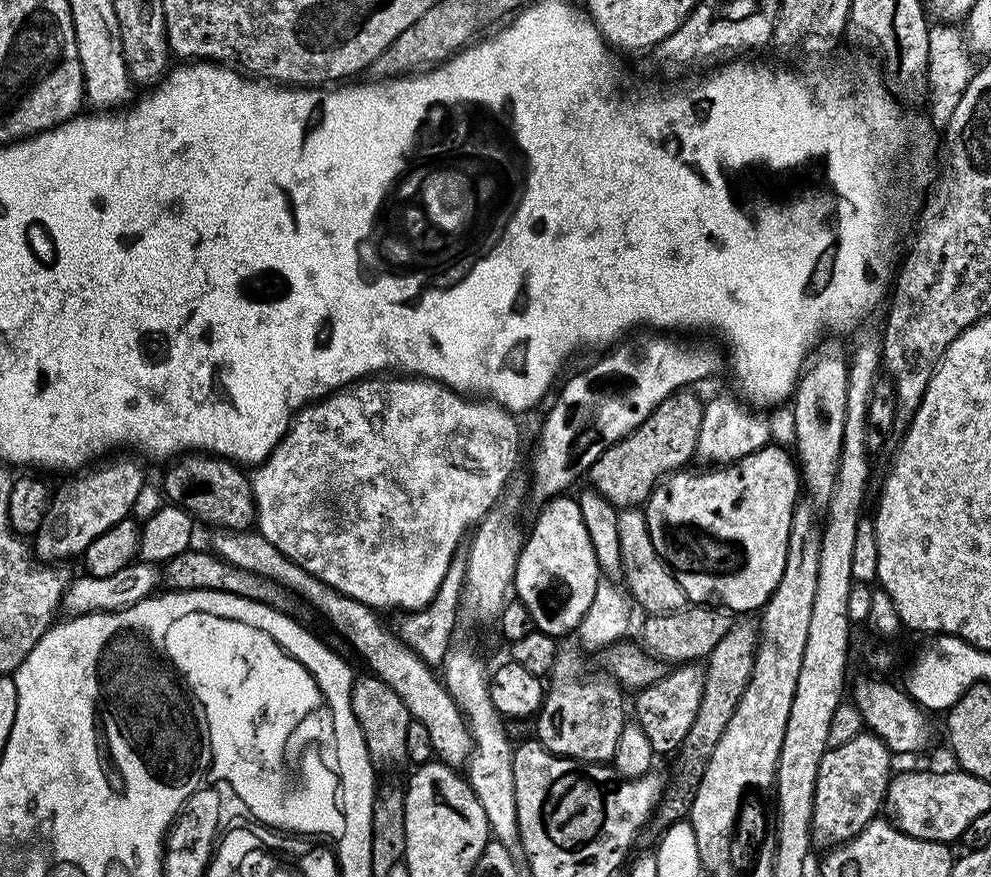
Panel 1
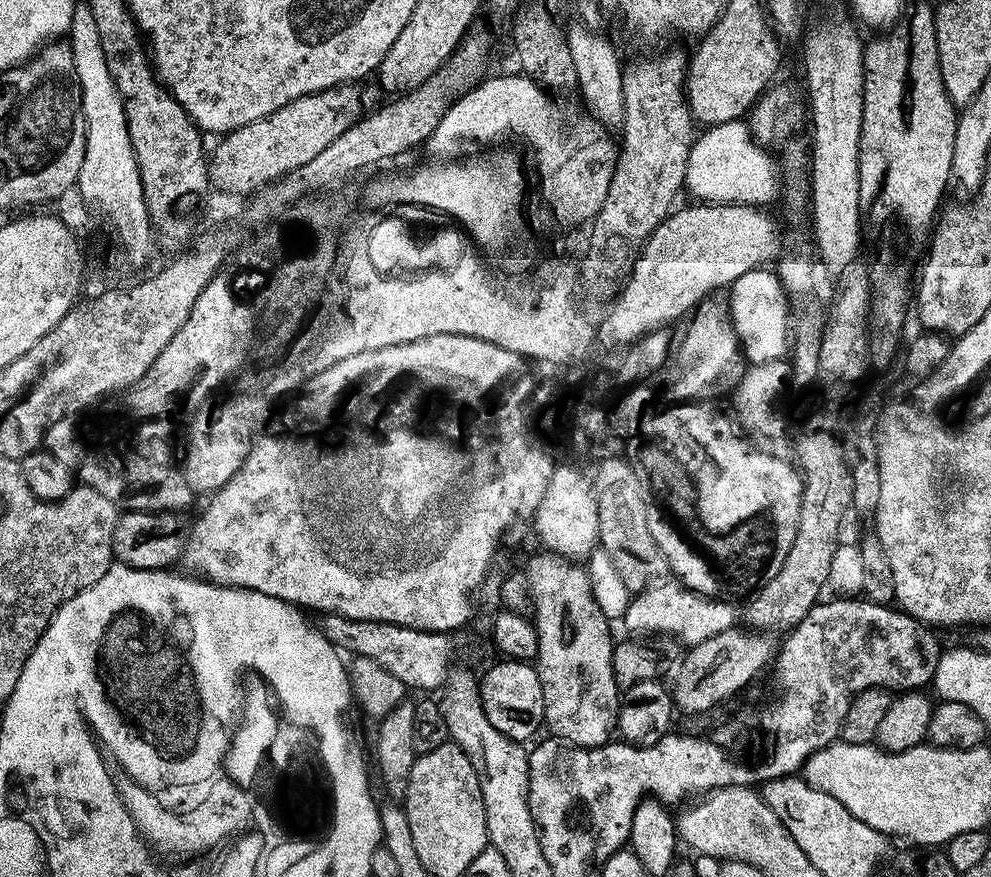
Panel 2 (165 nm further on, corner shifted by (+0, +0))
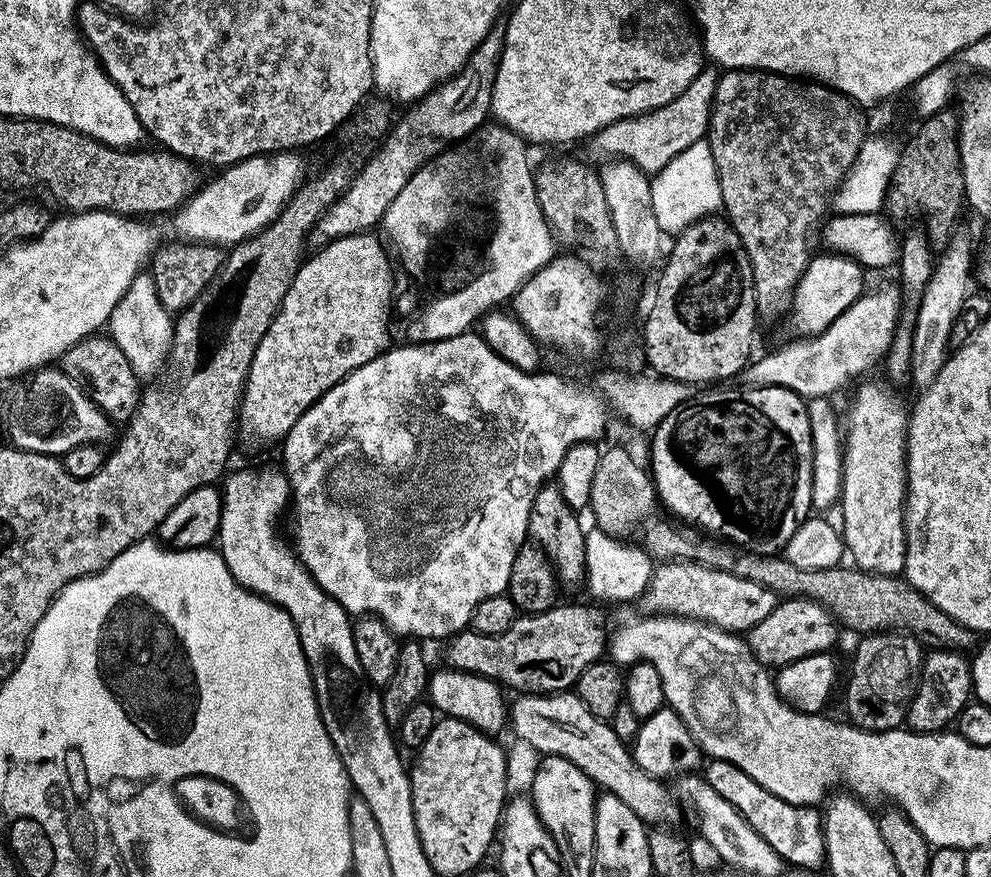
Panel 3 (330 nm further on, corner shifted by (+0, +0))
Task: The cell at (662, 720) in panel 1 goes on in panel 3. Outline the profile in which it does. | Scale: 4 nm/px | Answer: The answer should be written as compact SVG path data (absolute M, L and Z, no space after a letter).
M784 598L777 603L774 610L758 626L747 633L746 639L749 648L757 660L765 666L783 666L798 662L807 655L816 655L819 652L827 653L836 640L838 621L828 609L818 602L803 598Z

